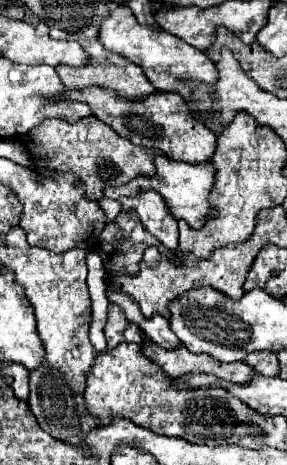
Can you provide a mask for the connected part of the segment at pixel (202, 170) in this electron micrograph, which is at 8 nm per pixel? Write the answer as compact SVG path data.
M157 156L155 168L157 168L155 176L147 176L147 178L137 176L125 186L105 188L105 196L117 200L121 196L135 196L137 192L145 192L145 190L161 192L161 196L165 198L171 214L177 220L185 220L191 228L203 228L203 222L207 218L217 216L213 204L209 202L209 194L213 192L213 178L215 178L215 168L213 168L211 160L207 160L205 164L189 164L189 162L175 162L175 160L167 158L167 156Z

